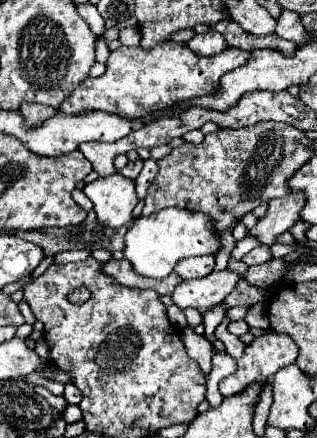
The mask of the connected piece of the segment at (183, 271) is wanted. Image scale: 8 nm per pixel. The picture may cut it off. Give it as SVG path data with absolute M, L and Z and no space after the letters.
M196 256L196 258L184 258L174 266L174 272L182 278L200 278L208 276L214 270L214 256Z

